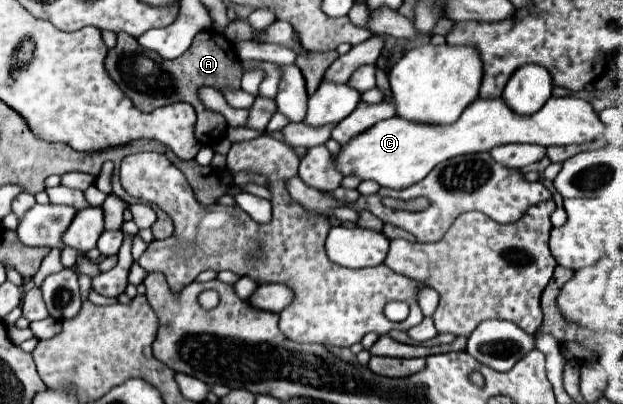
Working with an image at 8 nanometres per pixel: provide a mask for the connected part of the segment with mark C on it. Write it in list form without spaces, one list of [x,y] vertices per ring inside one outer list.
[[[501,97],[475,99],[451,125],[415,123],[397,115],[385,119],[363,135],[351,139],[351,143],[347,143],[347,147],[335,157],[335,163],[343,175],[357,175],[359,179],[373,179],[383,187],[403,189],[427,177],[435,165],[457,155],[483,153],[507,143],[535,143],[543,147],[587,143],[603,137],[603,133],[605,125],[599,121],[591,103],[579,97],[551,97],[533,115],[511,111]]]

